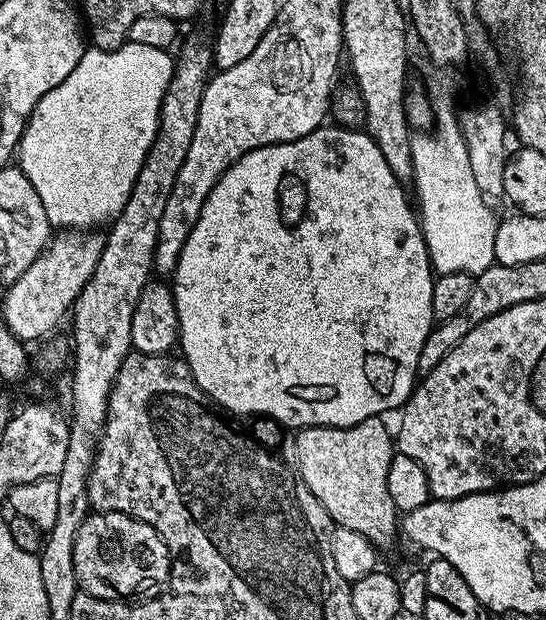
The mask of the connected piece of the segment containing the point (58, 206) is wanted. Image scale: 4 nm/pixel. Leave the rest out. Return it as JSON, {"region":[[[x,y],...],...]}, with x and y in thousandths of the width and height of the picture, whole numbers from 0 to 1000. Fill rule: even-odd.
{"region":[[[231,66],[229,73],[216,81],[163,77],[158,79],[156,89],[145,97],[145,103],[137,103],[137,116],[130,116],[130,123],[123,123],[123,129],[115,129],[115,135],[93,142],[93,148],[86,148],[79,155],[79,161],[71,161],[71,168],[60,176],[59,187],[53,189],[46,211],[38,215],[35,266],[40,277],[49,284],[49,290],[57,290],[64,310],[71,310],[71,323],[79,323],[79,335],[86,342],[92,366],[110,368],[114,373],[147,371],[163,374],[172,368],[185,368],[178,365],[189,363],[187,366],[190,366],[194,361],[205,360],[207,353],[233,329],[233,316],[240,316],[240,303],[255,284],[255,271],[262,271],[262,258],[288,218],[291,174],[299,155],[306,148],[306,135],[317,127],[317,102],[319,95],[310,81],[277,77],[269,71],[255,71],[253,68]]]}

